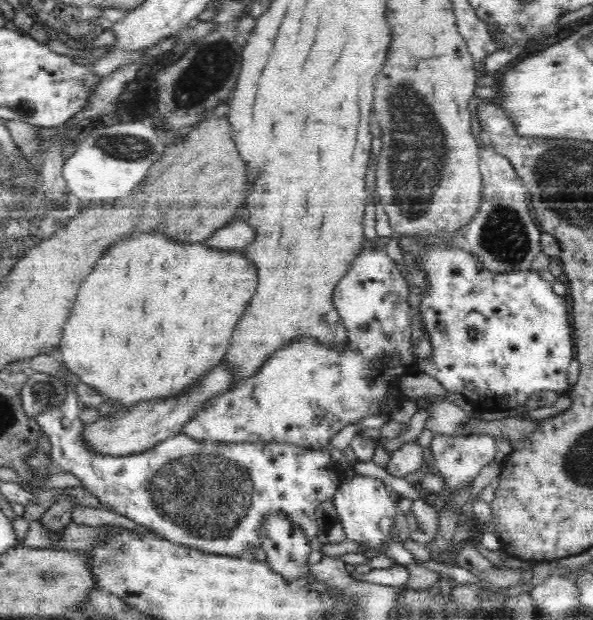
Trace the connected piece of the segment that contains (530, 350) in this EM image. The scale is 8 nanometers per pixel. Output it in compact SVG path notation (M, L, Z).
M399 236L399 248L405 254L412 256L415 264L419 266L421 274L425 276L425 294L422 296L421 305L421 320L425 324L425 328L432 342L433 352L429 360L419 360L416 369L419 372L426 373L444 386L449 393L454 393L456 396L466 398L476 411L501 411L509 408L518 408L528 402L531 394L537 390L546 391L554 390L559 394L563 394L568 388L571 388L569 383L568 367L575 356L574 353L574 337L573 330L570 330L570 320L568 319L568 310L566 309L566 298L558 296L554 292L553 286L548 282L544 282L538 272L524 270L524 272L506 272L506 274L494 274L481 266L480 260L474 254L468 254L466 250L457 248L438 248L437 246L424 246L423 243L415 242L414 237Z

